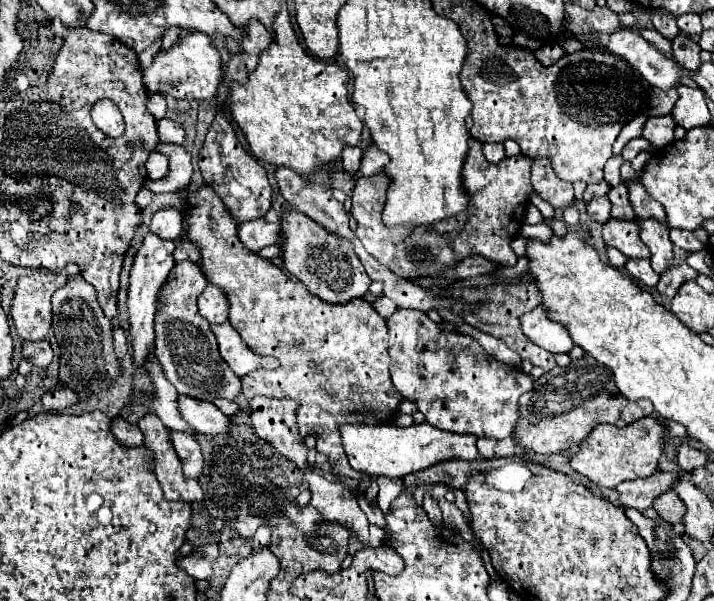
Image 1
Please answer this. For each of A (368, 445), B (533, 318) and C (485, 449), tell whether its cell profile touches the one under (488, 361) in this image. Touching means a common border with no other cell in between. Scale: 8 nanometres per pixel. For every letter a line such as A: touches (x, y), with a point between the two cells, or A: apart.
A: touches (451, 431)
B: apart
C: touches (488, 437)

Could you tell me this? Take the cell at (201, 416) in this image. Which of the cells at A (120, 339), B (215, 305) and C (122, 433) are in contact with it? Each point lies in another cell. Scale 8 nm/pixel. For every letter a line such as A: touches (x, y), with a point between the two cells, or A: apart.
A: apart
B: apart
C: apart

